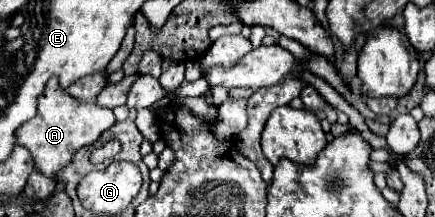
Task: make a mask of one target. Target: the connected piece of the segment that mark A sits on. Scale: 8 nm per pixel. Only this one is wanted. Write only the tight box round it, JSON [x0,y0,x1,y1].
[17,77,115,177]

